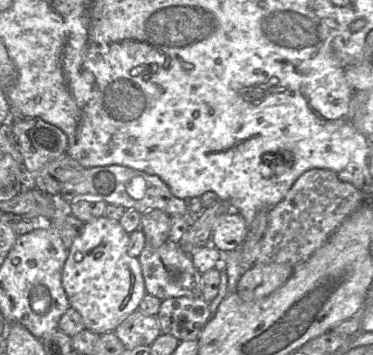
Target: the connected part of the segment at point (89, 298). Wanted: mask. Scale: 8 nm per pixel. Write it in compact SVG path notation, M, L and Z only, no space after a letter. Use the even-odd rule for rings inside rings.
M101 216L84 223L82 233L73 241L68 250L62 271L62 286L70 307L79 312L87 330L99 335L113 332L131 313L139 309L146 294L141 264L138 258L128 254L129 234L119 222Z

